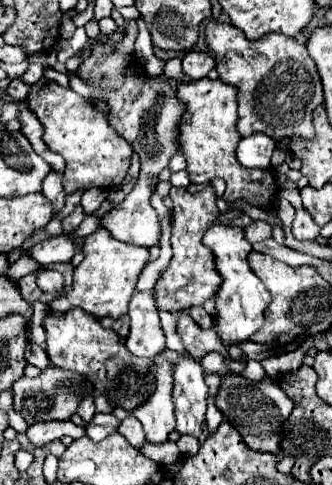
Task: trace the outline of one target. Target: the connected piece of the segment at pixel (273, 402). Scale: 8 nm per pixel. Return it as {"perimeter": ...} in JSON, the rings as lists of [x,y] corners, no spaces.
{"perimeter":[[[229,373],[221,377],[221,385],[215,393],[215,405],[223,413],[223,417],[241,433],[247,447],[255,451],[279,453],[279,439],[283,423],[287,421],[293,403],[287,393],[271,379],[263,377],[261,381],[251,381],[239,373]]]}

